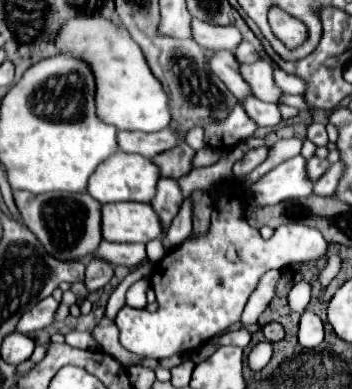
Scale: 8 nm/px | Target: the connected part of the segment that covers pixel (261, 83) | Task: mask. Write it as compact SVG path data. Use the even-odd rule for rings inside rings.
M259 60L253 64L241 64L241 74L249 82L253 94L263 102L279 104L283 90L273 80L273 66L267 60Z

